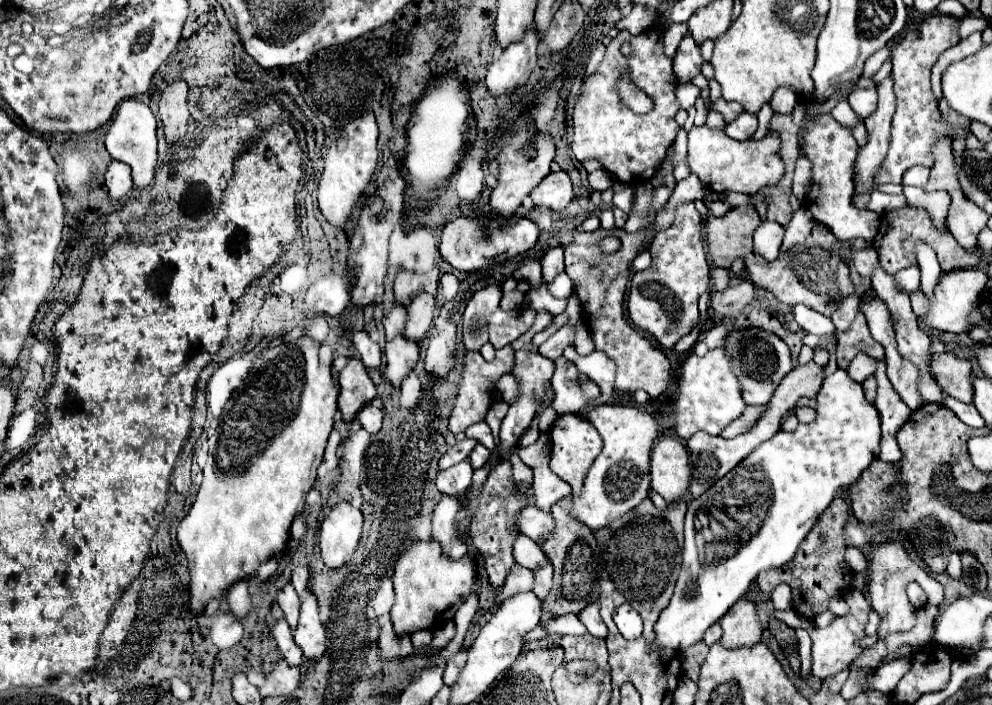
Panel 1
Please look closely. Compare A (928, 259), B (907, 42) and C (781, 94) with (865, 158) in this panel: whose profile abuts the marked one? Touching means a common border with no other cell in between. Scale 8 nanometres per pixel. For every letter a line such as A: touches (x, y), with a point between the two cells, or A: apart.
A: apart
B: touches (890, 128)
C: apart

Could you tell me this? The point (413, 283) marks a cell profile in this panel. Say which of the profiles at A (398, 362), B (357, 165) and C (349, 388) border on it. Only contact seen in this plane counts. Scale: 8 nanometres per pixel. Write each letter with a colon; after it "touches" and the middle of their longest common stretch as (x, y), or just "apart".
A: apart
B: apart
C: apart

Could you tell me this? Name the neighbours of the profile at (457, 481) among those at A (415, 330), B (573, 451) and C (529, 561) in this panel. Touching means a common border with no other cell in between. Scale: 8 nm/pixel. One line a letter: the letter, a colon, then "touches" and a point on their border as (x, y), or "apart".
A: apart
B: apart
C: apart

